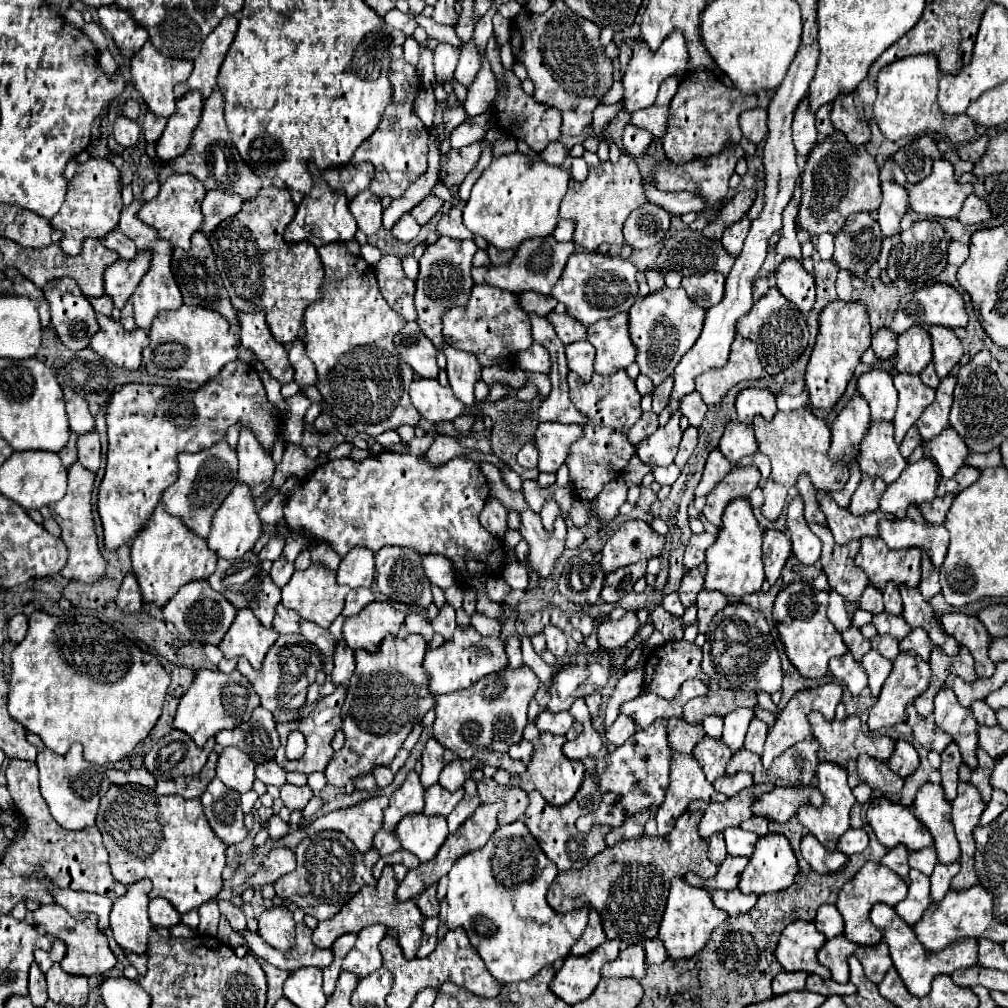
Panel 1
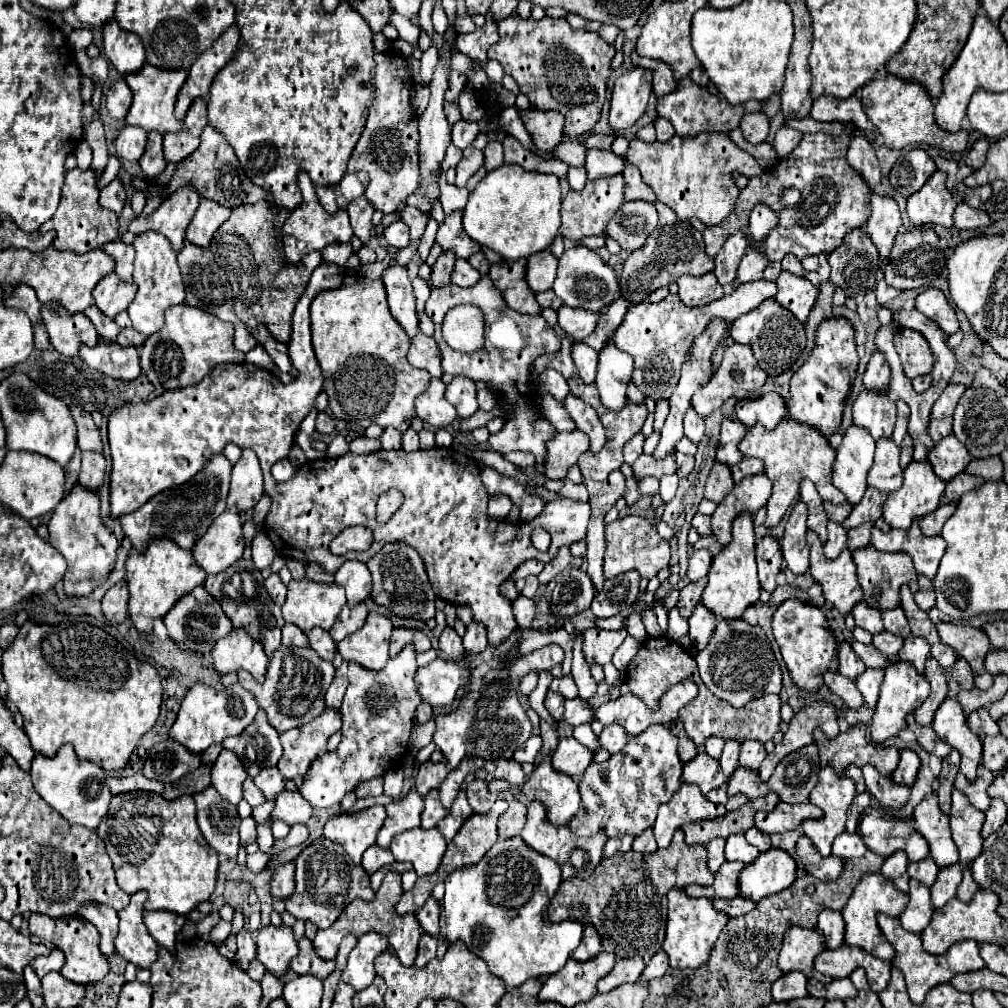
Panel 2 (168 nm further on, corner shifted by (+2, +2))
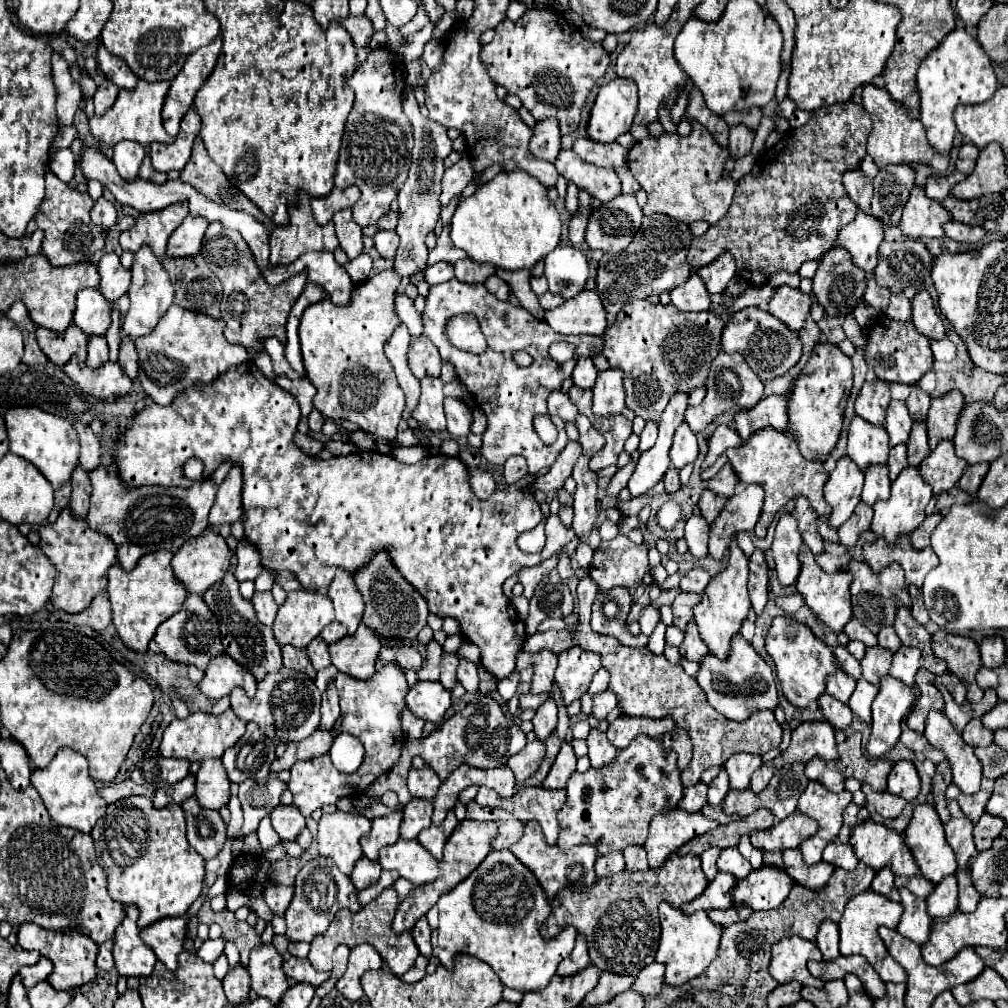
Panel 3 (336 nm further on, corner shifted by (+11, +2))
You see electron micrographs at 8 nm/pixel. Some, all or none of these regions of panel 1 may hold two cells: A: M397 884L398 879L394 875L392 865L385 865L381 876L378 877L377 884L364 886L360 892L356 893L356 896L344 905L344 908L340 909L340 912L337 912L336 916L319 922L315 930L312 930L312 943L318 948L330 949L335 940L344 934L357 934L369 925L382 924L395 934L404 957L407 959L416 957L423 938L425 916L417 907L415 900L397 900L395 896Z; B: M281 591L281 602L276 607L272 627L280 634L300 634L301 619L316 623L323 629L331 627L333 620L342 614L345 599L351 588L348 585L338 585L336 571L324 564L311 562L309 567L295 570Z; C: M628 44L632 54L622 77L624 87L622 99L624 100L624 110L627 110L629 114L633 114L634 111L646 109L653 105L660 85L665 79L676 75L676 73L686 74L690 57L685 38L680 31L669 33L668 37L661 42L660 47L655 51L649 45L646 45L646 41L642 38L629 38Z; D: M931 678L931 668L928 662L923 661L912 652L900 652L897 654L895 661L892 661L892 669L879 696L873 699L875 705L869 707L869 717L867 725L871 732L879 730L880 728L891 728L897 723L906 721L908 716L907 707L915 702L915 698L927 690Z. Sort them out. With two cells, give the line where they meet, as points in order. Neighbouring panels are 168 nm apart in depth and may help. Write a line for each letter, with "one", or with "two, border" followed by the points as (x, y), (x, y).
A: one
B: two, border (280, 604), (282, 603), (286, 607), (292, 608), (301, 618)
C: one
D: one

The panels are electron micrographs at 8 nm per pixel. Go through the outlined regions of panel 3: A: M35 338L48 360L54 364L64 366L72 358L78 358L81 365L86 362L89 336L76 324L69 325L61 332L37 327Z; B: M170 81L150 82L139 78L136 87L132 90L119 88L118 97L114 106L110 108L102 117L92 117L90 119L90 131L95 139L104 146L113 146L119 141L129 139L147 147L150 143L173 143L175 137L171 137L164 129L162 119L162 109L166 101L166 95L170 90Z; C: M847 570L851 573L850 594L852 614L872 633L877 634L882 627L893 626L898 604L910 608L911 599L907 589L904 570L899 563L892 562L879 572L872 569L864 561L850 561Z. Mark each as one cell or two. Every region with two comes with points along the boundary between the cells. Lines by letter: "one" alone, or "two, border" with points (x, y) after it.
A: one
B: one
C: one

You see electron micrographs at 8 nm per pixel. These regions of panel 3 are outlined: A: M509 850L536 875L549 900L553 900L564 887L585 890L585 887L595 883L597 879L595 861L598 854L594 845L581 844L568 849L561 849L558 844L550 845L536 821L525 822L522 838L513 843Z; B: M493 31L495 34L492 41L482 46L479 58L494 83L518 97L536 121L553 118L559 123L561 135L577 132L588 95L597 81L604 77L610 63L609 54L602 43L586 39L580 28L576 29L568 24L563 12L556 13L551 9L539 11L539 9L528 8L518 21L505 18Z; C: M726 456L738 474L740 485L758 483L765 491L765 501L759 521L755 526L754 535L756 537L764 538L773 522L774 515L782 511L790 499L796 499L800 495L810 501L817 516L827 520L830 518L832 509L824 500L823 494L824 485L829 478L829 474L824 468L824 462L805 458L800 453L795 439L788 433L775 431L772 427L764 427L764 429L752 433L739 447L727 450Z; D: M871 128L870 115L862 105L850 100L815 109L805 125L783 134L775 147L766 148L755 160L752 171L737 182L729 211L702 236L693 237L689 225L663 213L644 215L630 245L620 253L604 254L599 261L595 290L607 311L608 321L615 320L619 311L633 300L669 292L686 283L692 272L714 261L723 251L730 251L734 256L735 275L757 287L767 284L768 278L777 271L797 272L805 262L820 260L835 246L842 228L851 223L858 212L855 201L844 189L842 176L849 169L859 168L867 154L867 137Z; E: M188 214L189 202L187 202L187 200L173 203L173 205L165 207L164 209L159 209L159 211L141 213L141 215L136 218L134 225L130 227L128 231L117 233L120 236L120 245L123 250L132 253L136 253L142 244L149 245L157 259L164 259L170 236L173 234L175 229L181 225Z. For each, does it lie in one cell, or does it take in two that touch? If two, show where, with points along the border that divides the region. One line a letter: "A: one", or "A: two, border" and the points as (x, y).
A: one
B: one
C: one
D: two, border (693, 237), (686, 255), (687, 262), (693, 271)
E: one

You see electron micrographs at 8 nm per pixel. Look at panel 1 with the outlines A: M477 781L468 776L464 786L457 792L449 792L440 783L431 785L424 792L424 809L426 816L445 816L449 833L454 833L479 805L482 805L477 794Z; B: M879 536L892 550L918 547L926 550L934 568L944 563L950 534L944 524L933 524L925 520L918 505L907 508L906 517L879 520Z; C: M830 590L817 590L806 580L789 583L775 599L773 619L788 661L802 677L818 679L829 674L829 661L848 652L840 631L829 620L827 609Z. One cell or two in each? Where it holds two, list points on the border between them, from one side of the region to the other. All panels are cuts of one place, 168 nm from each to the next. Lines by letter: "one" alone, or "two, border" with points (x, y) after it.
A: two, border (463, 787), (462, 797), (445, 817)
B: one
C: one

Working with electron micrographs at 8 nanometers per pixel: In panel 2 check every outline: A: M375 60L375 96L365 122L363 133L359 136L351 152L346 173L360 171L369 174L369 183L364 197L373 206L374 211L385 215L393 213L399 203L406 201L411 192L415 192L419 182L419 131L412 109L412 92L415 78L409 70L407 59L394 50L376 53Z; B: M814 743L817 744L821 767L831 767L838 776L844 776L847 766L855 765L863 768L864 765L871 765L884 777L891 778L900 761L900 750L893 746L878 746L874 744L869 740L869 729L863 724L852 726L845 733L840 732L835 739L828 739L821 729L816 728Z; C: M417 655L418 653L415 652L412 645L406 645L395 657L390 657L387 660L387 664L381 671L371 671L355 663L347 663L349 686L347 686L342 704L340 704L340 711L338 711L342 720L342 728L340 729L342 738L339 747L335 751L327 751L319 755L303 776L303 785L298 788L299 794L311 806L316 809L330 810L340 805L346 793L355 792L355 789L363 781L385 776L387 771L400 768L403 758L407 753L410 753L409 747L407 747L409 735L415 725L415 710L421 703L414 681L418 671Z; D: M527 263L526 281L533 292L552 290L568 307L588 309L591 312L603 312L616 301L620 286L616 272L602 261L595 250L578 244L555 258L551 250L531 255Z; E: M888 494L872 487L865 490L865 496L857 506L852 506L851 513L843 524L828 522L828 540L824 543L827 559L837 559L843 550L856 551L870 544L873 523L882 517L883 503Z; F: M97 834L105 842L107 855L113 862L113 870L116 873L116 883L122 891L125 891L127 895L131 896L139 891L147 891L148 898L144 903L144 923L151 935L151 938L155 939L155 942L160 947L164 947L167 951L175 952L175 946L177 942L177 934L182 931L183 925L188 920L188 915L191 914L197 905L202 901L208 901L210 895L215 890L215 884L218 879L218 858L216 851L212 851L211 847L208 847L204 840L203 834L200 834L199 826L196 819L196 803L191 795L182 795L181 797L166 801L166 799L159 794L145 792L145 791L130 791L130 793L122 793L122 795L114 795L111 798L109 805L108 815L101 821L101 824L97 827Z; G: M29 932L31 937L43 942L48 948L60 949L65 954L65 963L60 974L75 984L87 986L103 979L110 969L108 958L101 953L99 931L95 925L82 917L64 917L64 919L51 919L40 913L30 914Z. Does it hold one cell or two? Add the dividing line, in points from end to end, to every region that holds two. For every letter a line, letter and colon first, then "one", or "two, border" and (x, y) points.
A: one
B: one
C: one
D: two, border (558, 258), (555, 274), (552, 289)
E: two, border (872, 523), (870, 521), (863, 522), (852, 528), (841, 526)
F: two, border (144, 911), (168, 910), (173, 913), (183, 914), (186, 917)
G: one

